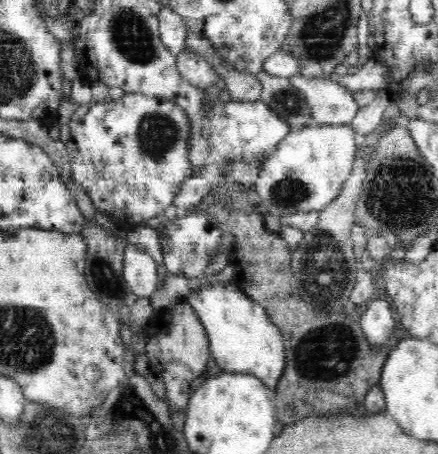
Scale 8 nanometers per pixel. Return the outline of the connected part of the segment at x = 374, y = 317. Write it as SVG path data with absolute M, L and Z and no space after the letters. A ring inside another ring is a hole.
M375 300L369 302L367 310L358 319L362 331L366 333L366 339L370 343L375 343L378 347L387 341L392 333L394 316L392 316L392 306L386 300Z

